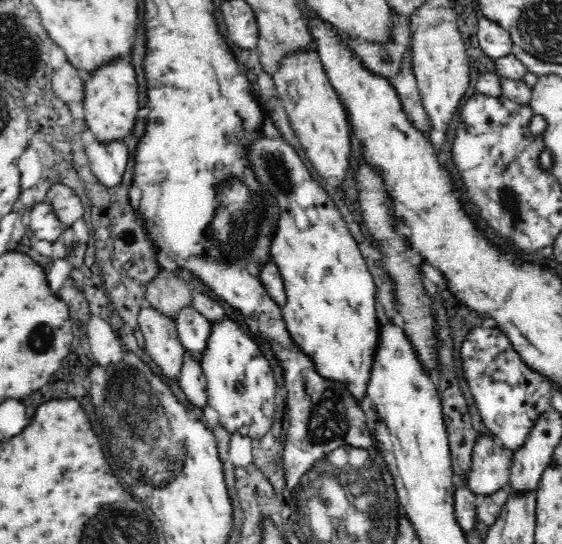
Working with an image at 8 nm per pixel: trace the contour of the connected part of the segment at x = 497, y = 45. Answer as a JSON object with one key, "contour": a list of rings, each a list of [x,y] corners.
{"contour":[[[480,16],[477,28],[477,40],[479,46],[489,58],[503,58],[512,50],[513,41],[508,30],[498,26],[496,22],[490,22],[488,18]]]}

